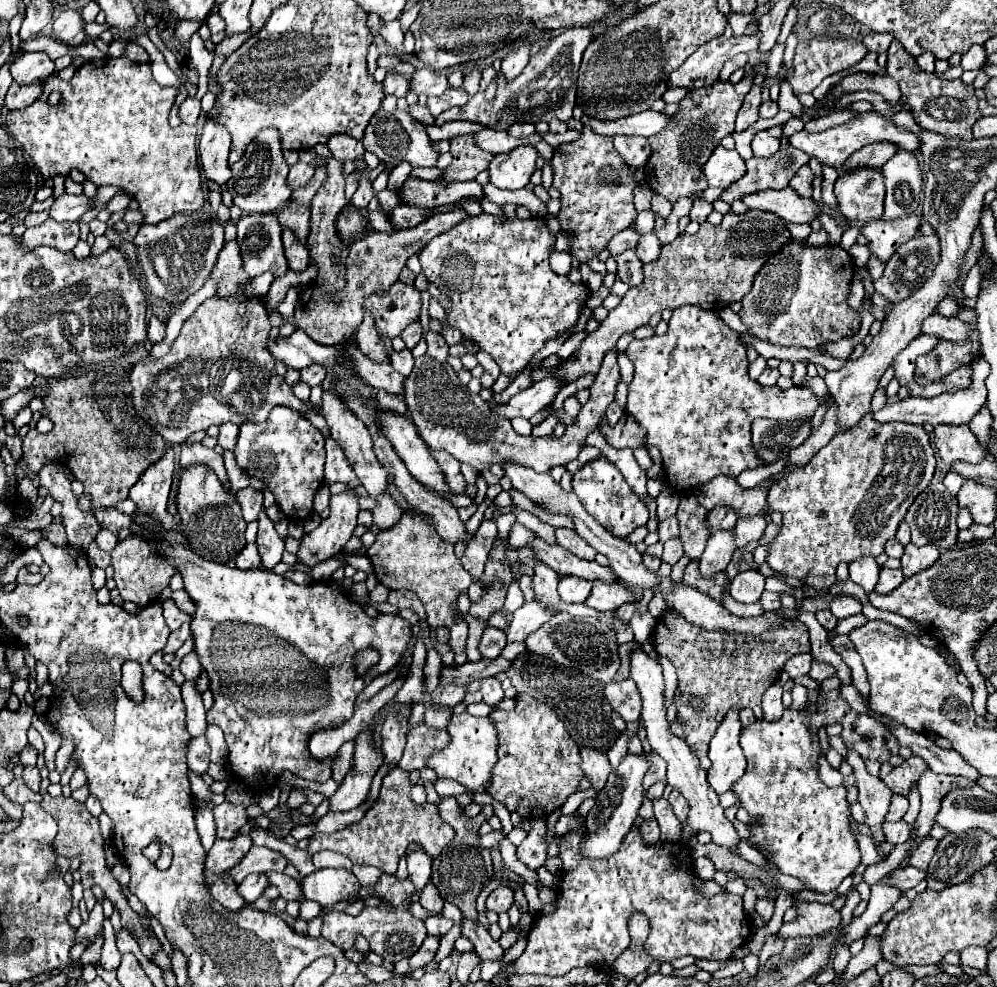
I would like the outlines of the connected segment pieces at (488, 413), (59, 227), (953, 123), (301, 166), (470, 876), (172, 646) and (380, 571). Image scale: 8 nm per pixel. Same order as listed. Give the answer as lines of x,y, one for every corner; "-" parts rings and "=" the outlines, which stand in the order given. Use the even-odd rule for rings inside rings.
427,333
425,341
427,341
427,353
415,359
415,367
403,383
403,399
407,405
407,415
411,417
413,425
419,431
419,437
427,443
427,447
449,451
455,459
469,463
477,471
481,471
489,463
501,465
505,461
515,461
535,469
537,473
549,473
553,467
577,459
577,455
585,447
587,435
599,427
599,423
605,419
605,411
609,403
615,399
615,387
619,381
619,365
617,365
619,351
611,349
603,359
603,365
593,385
589,387
591,391
589,401
581,407
579,415
575,417
575,423
567,425
561,437
555,435
521,437
513,431
507,419
497,417
479,395
473,395
469,389
461,385
457,373
447,363
449,347
443,335
=
47,219
43,225
39,227
31,227
25,231
23,239
21,239
21,247
23,251
31,251
37,249
41,245
49,245
55,247
59,251
71,251
79,241
79,223
71,221
71,223
57,223
=
895,39
887,51
887,73
899,83
901,95
907,97
907,103
911,107
911,115
919,127
931,133
939,133
945,137
959,137
961,141
973,139
973,125
981,119
981,113
977,109
977,97
973,85
965,85
961,79
947,81
937,71
927,73
921,71
915,57
909,55
903,45
=
299,161
297,165
293,165
293,167
289,169
289,175
287,175
287,187
289,187
291,191
301,189
303,185
309,183
309,179
313,177
313,173
315,173
315,169
313,169
311,165
=
441,797
441,801
437,803
437,809
439,809
441,817
455,829
455,837
453,837
451,845
447,845
443,849
443,853
433,859
431,883
439,889
439,893
443,893
443,899
447,903
453,903
461,909
465,919
477,921
477,911
475,911
477,895
493,879
493,865
491,865
489,849
483,849
479,845
479,837
477,837
477,831
479,831
481,823
485,821
485,815
479,813
473,819
465,819
463,809
461,809
461,805
457,805
455,797
=
181,625
177,631
173,631
173,633
169,635
167,645
163,647
163,653
175,653
175,651
185,643
185,639
187,639
189,635
191,635
189,625
=
403,513
403,517
391,529
377,535
373,547
365,551
365,557
371,561
379,583
383,583
387,589
409,589
421,599
431,627
453,625
455,615
451,613
451,605
457,601
461,591
467,591
473,577
455,559
453,545
443,541
435,529
421,521
421,517
-
407,537
413,537
413,543

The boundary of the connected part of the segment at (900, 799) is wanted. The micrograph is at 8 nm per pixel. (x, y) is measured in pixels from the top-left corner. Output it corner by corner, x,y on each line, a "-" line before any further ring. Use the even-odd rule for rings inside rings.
893,795
891,797
891,807
889,807
889,813
887,813
887,821
901,821
903,819
903,815
907,813
907,809
909,809
909,801
907,801
907,797
903,797
903,795

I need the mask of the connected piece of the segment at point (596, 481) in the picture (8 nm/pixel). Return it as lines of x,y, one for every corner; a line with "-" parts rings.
605,457
587,463
573,475
573,491
579,501
583,501
587,513
595,517
595,521
599,521
599,525
603,525
607,531
615,533
615,537
627,537
633,529
645,525
649,519
649,509
645,501
631,491
621,471

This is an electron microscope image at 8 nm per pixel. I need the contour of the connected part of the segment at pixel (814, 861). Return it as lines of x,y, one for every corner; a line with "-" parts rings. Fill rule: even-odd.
831,691
827,697
825,697
825,711
823,713
813,713
813,715
807,715
805,711
793,711
793,709
785,709
783,717
779,721
755,721
747,727
743,727
743,733
741,733
741,747
743,747
743,753
745,753
745,759
747,759
747,769
745,769
745,775
737,781
737,785
733,785
733,791
739,795
739,801
741,805
745,807
749,815
755,819
753,825
747,825
751,835
749,835
749,845
755,847
757,851
765,853
769,861
773,861
777,865
777,869
785,875
791,875
791,877
797,877
807,889
813,889
813,891
821,891
821,893
827,893
827,891
833,891
839,887
839,883
851,875
857,865
861,863
861,853
859,853
859,845
853,837
853,833
849,831
849,805
847,805
847,799
845,799
845,787
827,787
823,785
823,781
819,779
819,773
817,773
817,757
819,757
819,739
817,739
817,729
823,727
823,725
831,725
831,723
837,723
841,721
841,717
849,711
849,705
839,697
839,691

